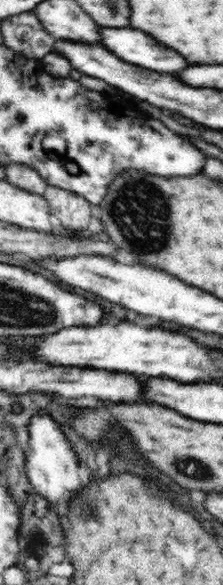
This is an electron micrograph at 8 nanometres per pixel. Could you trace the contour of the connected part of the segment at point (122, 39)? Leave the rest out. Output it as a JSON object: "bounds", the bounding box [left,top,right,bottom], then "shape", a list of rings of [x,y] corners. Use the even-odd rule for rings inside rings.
{"bounds":[99,27,188,74],"shape":[[[99,27],[101,44],[118,58],[156,72],[174,74],[188,66],[184,58],[170,48],[162,48],[148,34],[134,28]]]}

